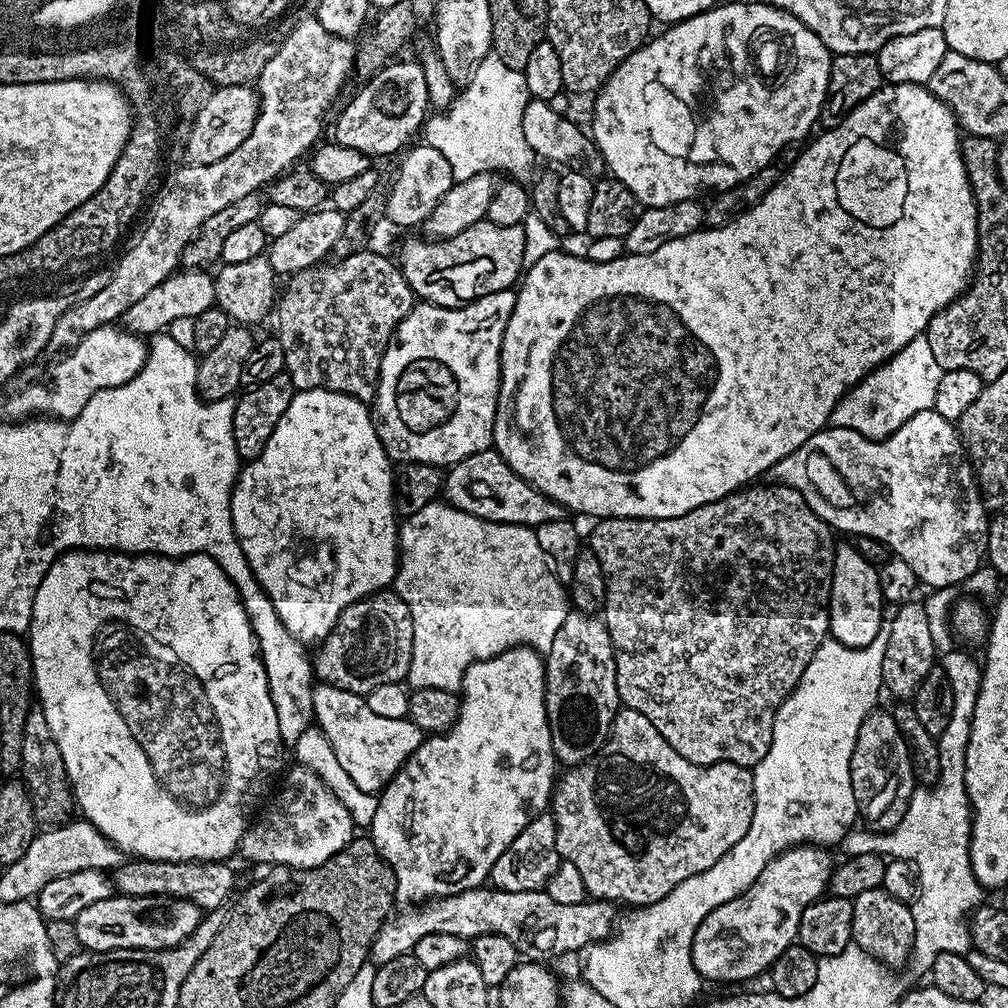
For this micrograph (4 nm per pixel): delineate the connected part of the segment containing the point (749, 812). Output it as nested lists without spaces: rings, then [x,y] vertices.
[[[621,707],[612,723],[608,740],[600,747],[599,752],[591,756],[584,764],[569,767],[565,772],[568,773],[565,776],[563,773],[555,781],[550,801],[550,811],[552,817],[556,819],[556,829],[558,830],[556,848],[560,851],[561,861],[569,860],[578,866],[587,895],[593,900],[607,900],[615,902],[617,905],[647,906],[666,898],[666,894],[670,894],[670,890],[674,890],[674,886],[678,886],[678,882],[686,882],[686,878],[690,878],[702,870],[710,870],[710,866],[714,866],[714,862],[718,862],[718,858],[722,858],[722,854],[726,854],[735,844],[742,842],[742,838],[746,834],[746,830],[750,830],[754,818],[753,769],[743,768],[734,762],[695,764],[682,758],[682,754],[678,754],[678,750],[674,750],[674,746],[670,746],[670,742],[666,742],[666,738],[662,738],[662,734],[658,734],[658,730],[654,730],[650,718],[646,718],[646,714],[633,708]]]

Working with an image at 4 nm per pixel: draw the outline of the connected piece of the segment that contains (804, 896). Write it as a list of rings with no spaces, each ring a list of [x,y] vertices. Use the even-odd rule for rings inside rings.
[[[797,846],[780,853],[758,874],[754,886],[750,886],[738,898],[718,906],[706,914],[702,926],[698,928],[692,943],[692,964],[705,980],[717,980],[720,984],[736,984],[739,980],[752,980],[769,971],[775,960],[791,944],[797,943],[802,910],[819,900],[828,891],[828,883],[834,869],[834,862],[827,847]]]

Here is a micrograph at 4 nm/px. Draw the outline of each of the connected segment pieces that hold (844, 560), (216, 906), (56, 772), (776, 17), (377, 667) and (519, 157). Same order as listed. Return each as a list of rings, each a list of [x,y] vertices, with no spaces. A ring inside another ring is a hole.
[[[851,543],[840,544],[836,549],[834,566],[832,567],[832,593],[828,599],[828,630],[831,639],[842,642],[847,648],[864,648],[879,634],[886,624],[886,601],[880,589],[878,568],[868,562],[863,554]]]
[[[129,859],[114,872],[114,884],[125,896],[173,896],[179,900],[194,902],[202,910],[220,910],[228,899],[233,899],[236,888],[236,872],[231,863],[222,860],[141,860]]]
[[[38,706],[33,707],[26,718],[20,767],[23,782],[33,800],[33,810],[37,821],[44,826],[59,826],[68,823],[74,812],[72,784],[68,781],[66,762],[62,762],[62,750],[58,750],[58,742],[54,742],[54,734],[50,734],[46,714]]]
[[[770,2],[723,4],[665,27],[661,36],[653,35],[636,51],[631,52],[625,60],[621,60],[620,65],[608,75],[608,80],[601,86],[599,92],[595,93],[596,109],[592,112],[592,128],[590,127],[595,151],[602,157],[607,171],[615,180],[625,184],[644,208],[670,206],[674,202],[703,197],[703,192],[715,194],[736,188],[742,182],[746,182],[746,178],[758,174],[758,170],[769,167],[775,161],[772,159],[787,144],[802,139],[812,127],[814,129],[817,127],[832,65],[832,56],[826,45],[802,21],[785,12],[783,8],[775,8]]]
[[[381,590],[342,610],[335,628],[315,649],[314,676],[321,684],[367,697],[374,686],[407,681],[413,650],[414,622],[410,618],[410,606],[402,602],[395,590]]]
[[[486,55],[470,73],[466,90],[453,99],[445,110],[429,115],[422,125],[423,141],[438,150],[450,163],[454,182],[476,174],[506,170],[515,183],[531,187],[536,177],[532,168],[536,155],[522,132],[522,114],[530,99],[521,73],[514,71],[502,58]]]

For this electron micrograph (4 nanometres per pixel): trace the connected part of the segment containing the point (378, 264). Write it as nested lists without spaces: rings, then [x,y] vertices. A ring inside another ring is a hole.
[[[365,250],[355,252],[349,256],[339,257],[335,262],[332,262],[336,264],[321,262],[315,268],[293,272],[287,277],[288,285],[285,288],[283,285],[282,295],[278,300],[278,312],[280,308],[280,316],[284,319],[284,329],[278,332],[278,338],[282,342],[282,350],[284,351],[284,367],[297,390],[305,388],[329,388],[342,394],[350,394],[354,398],[365,402],[375,401],[376,381],[380,378],[380,360],[384,356],[385,350],[388,349],[388,343],[392,340],[392,335],[396,333],[396,328],[402,322],[402,318],[406,318],[408,311],[414,307],[414,293],[399,267],[393,261],[391,264],[386,257],[379,256],[378,253],[372,251]]]

